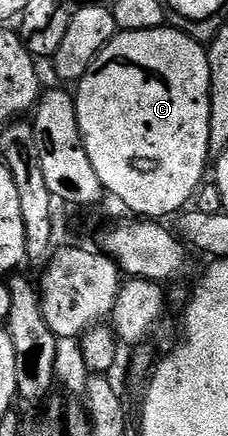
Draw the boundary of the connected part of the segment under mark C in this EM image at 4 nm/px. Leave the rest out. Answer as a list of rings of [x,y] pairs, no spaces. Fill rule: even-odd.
[[[170,29],[141,30],[140,32],[123,30],[115,34],[109,44],[96,56],[96,60],[90,65],[82,81],[77,83],[74,100],[82,143],[88,152],[88,160],[92,160],[92,168],[96,168],[96,176],[100,176],[103,191],[107,195],[115,194],[134,213],[131,215],[141,216],[146,220],[166,220],[169,214],[174,216],[187,209],[207,177],[206,161],[211,161],[212,158],[210,153],[210,60],[204,46],[201,46],[196,39],[189,38],[178,30]]]

